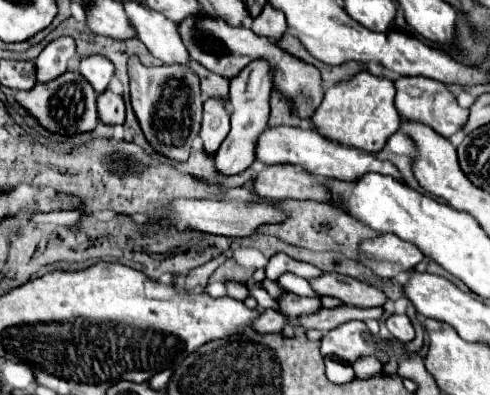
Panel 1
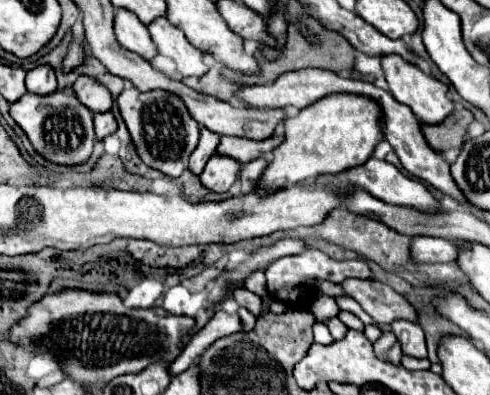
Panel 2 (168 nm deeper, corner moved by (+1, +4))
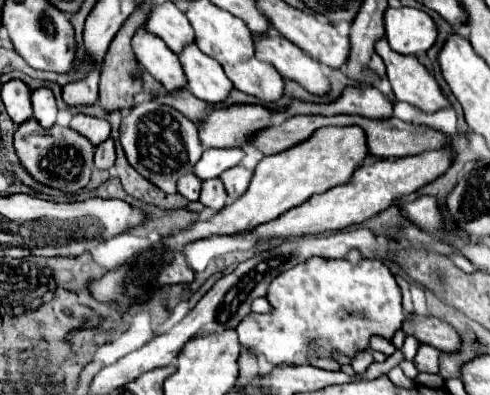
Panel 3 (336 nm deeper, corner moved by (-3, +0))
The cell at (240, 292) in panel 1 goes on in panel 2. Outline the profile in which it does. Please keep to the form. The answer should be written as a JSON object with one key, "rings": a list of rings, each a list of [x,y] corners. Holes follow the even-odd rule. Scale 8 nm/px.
{"rings":[[[239,288],[239,290],[233,292],[233,298],[237,300],[239,306],[245,306],[245,308],[249,308],[255,316],[259,316],[259,310],[261,310],[261,298],[259,298],[257,294],[249,292],[247,288]]]}

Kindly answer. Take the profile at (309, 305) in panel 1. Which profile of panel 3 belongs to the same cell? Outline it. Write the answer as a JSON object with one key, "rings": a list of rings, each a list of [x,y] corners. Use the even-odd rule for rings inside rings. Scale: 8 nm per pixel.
{"rings":[[[359,352],[355,358],[351,358],[351,366],[357,374],[365,374],[365,370],[373,364],[373,356],[369,352]]]}

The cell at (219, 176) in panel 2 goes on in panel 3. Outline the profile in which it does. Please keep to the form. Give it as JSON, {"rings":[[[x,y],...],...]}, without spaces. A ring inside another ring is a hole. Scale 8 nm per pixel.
{"rings":[[[213,178],[213,180],[205,180],[201,184],[201,196],[199,196],[199,202],[207,208],[213,208],[213,210],[221,210],[227,202],[227,194],[225,194],[225,188],[223,188],[223,182],[219,178]]]}

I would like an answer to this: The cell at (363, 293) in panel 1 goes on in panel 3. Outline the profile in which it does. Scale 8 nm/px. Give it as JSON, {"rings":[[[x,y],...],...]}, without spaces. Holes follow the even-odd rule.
{"rings":[[[411,316],[409,322],[405,322],[403,330],[407,334],[415,334],[423,344],[429,344],[441,352],[459,352],[461,350],[461,336],[457,334],[457,330],[447,324],[441,322],[439,318],[425,318],[425,316]]]}

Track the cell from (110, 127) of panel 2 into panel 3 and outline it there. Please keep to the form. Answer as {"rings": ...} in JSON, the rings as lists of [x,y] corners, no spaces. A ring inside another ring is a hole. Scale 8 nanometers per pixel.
{"rings":[[[105,140],[95,148],[95,168],[97,170],[109,170],[115,162],[115,144],[113,140]]]}

